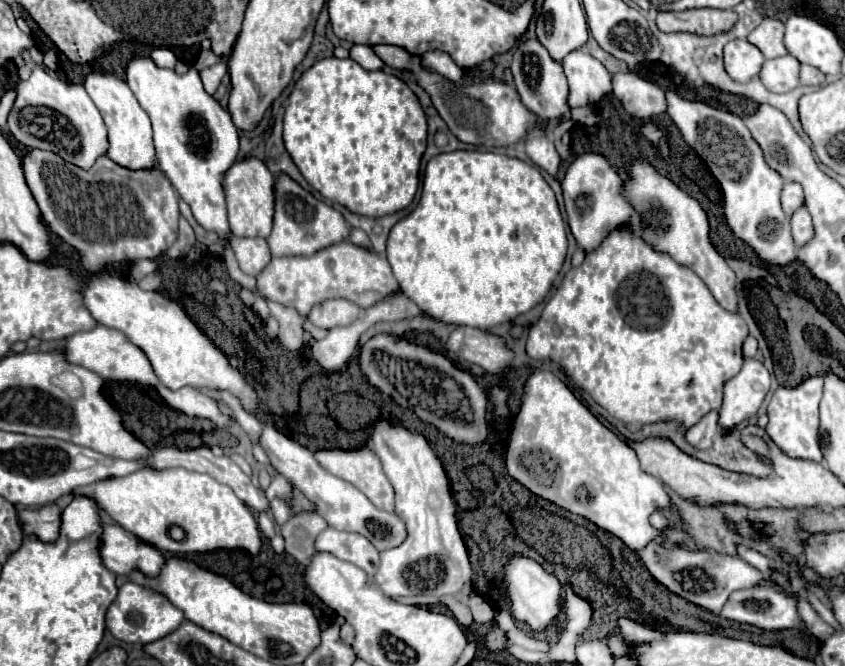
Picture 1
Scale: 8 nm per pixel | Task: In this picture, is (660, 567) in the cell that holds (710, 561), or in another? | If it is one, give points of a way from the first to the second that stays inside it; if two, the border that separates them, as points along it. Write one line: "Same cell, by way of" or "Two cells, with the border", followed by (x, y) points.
Same cell, by way of (685, 560)

